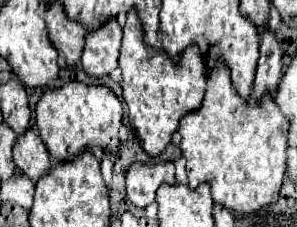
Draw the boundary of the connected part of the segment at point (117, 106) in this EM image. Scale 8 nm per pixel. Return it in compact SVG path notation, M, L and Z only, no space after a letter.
M77 79L67 81L63 87L43 91L35 109L35 125L39 135L45 141L49 153L59 161L71 159L93 145L117 151L121 119L121 101L107 85L87 85Z

